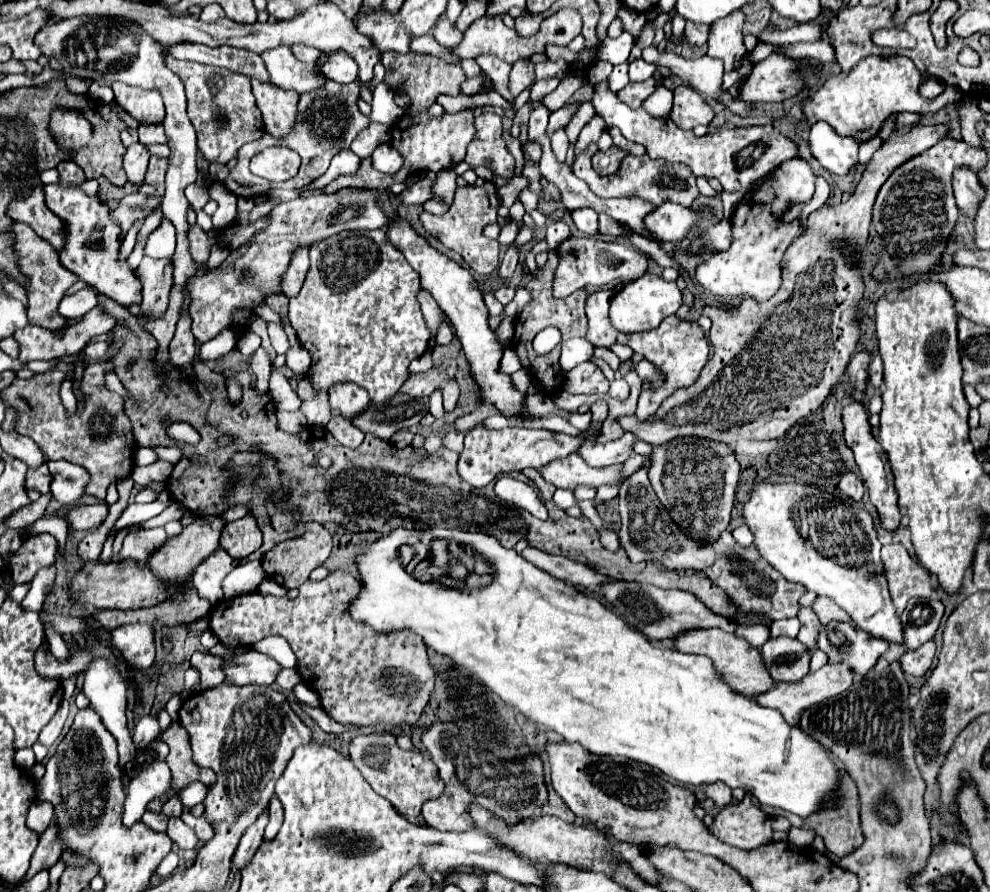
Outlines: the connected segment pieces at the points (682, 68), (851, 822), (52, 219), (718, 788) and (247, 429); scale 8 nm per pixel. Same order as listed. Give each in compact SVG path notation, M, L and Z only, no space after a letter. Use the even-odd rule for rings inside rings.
M655 44L643 48L641 58L659 68L669 68L669 72L673 76L679 76L697 92L701 92L705 96L713 96L717 102L721 102L733 114L743 116L751 108L749 102L743 102L741 98L731 98L729 92L721 90L721 78L723 78L723 62L721 60L715 60L709 56L697 58L697 60L685 60L683 56L679 56L675 52L659 52Z
M843 772L843 780L841 780L841 790L839 790L839 798L835 802L833 808L827 808L815 816L809 816L805 820L793 816L793 814L783 814L791 826L795 828L803 828L803 830L813 830L817 836L823 838L827 850L831 850L833 854L837 854L839 858L849 856L851 852L855 852L855 848L859 848L863 844L863 832L859 826L859 796L857 796L857 786L855 782L849 778L847 772Z
M41 186L33 188L31 196L23 200L15 200L15 204L7 208L7 216L11 216L11 220L31 224L31 228L35 228L35 232L43 240L47 240L55 250L63 248L65 224L47 208Z
M715 782L715 784L709 784L705 786L705 794L715 802L715 806L727 806L733 802L733 796L731 796L731 788L723 782Z
M99 296L99 304L107 308L109 314L119 316L117 326L113 328L113 338L111 342L125 338L127 344L123 346L123 350L113 358L115 362L115 374L121 380L123 388L127 390L125 396L125 412L133 422L133 434L135 434L135 442L139 446L175 446L175 440L171 436L167 436L167 426L161 422L163 412L167 412L175 422L187 422L191 424L199 436L201 442L197 446L187 446L187 444L177 444L179 448L183 448L183 458L181 462L173 468L171 478L167 482L167 490L173 496L175 502L179 502L185 510L189 510L193 516L207 516L207 514L219 514L223 512L223 508L233 506L233 504L247 504L249 512L257 518L257 524L263 532L263 540L265 544L261 548L271 550L279 540L285 538L293 538L299 534L277 534L273 528L269 528L269 514L265 510L265 494L263 492L255 492L255 490L237 490L231 494L231 500L223 498L223 488L227 484L229 472L219 472L219 468L223 468L223 464L229 460L225 458L225 454L235 454L235 452L267 452L269 456L275 456L275 462L279 464L279 470L283 472L283 486L289 488L291 492L291 504L289 506L297 506L301 508L301 522L319 522L319 524L327 524L327 522L335 522L343 528L347 528L349 532L379 532L379 534L387 534L391 532L391 528L397 526L407 526L407 528L417 528L417 530L425 530L425 528L459 528L459 530L473 530L473 532L489 532L489 524L491 522L499 522L505 516L517 516L517 508L511 506L503 506L503 502L493 493L493 487L496 480L488 484L486 487L477 490L471 488L465 480L459 478L457 474L457 454L453 450L447 450L445 446L441 446L435 454L423 454L419 450L413 450L411 458L409 458L409 448L395 448L391 442L383 442L375 436L365 436L365 442L355 448L349 450L345 446L341 446L325 428L311 428L311 430L303 430L301 436L299 434L287 434L283 430L279 430L277 420L275 420L275 406L267 396L257 396L257 392L251 388L251 376L247 372L241 372L235 380L239 384L243 384L243 404L241 406L231 406L231 402L227 400L227 380L223 374L215 374L211 368L207 368L201 360L195 360L195 388L191 388L191 384L187 384L187 380L179 380L179 376L175 376L175 372L171 372L171 364L163 366L163 376L159 376L155 372L153 360L157 354L157 340L147 334L139 320L133 318L131 314L127 314L119 304L111 302L107 296ZM239 410L249 410L249 418L241 418ZM229 434L233 440L227 446L219 446L217 440ZM327 454L331 458L331 466L325 470L319 466L319 456Z

